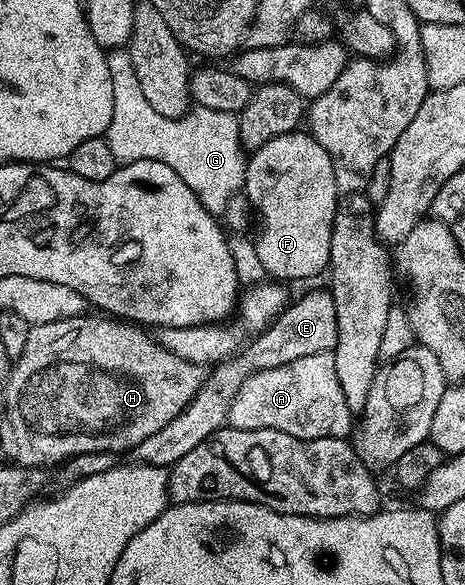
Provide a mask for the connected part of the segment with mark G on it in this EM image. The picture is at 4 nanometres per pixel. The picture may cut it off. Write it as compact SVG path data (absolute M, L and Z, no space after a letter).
M126 47L110 49L107 61L113 81L113 115L105 138L116 161L164 162L177 171L178 177L194 190L212 215L222 215L228 202L246 185L247 158L240 142L238 115L197 106L181 118L168 118L146 101Z

